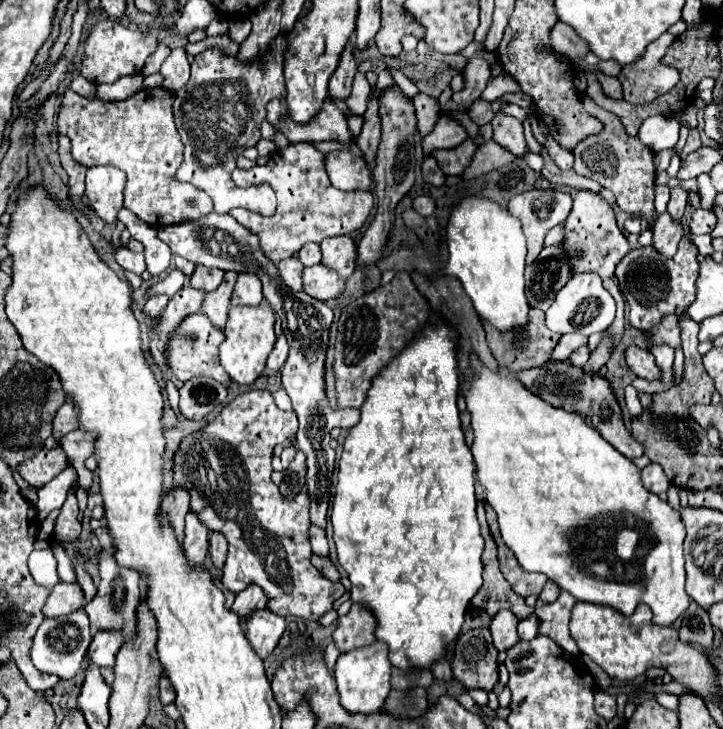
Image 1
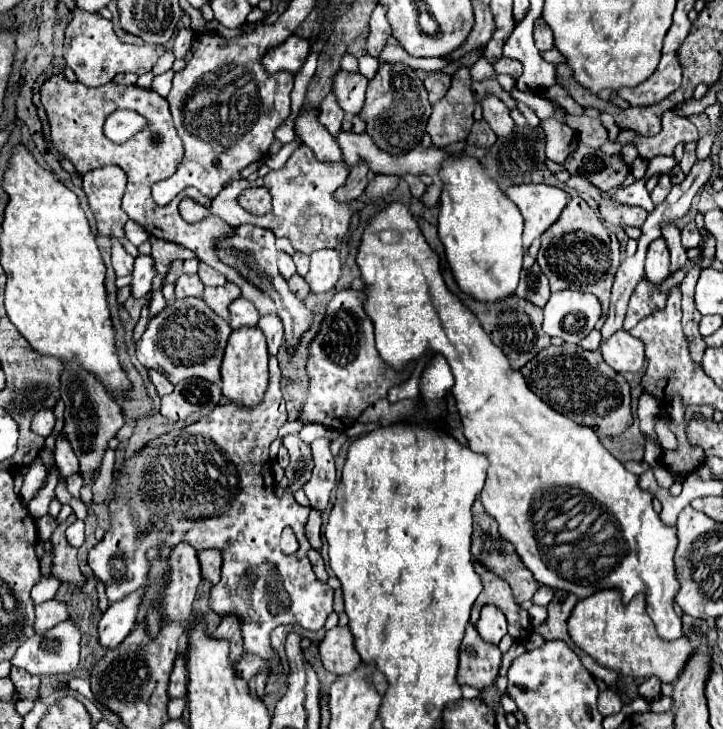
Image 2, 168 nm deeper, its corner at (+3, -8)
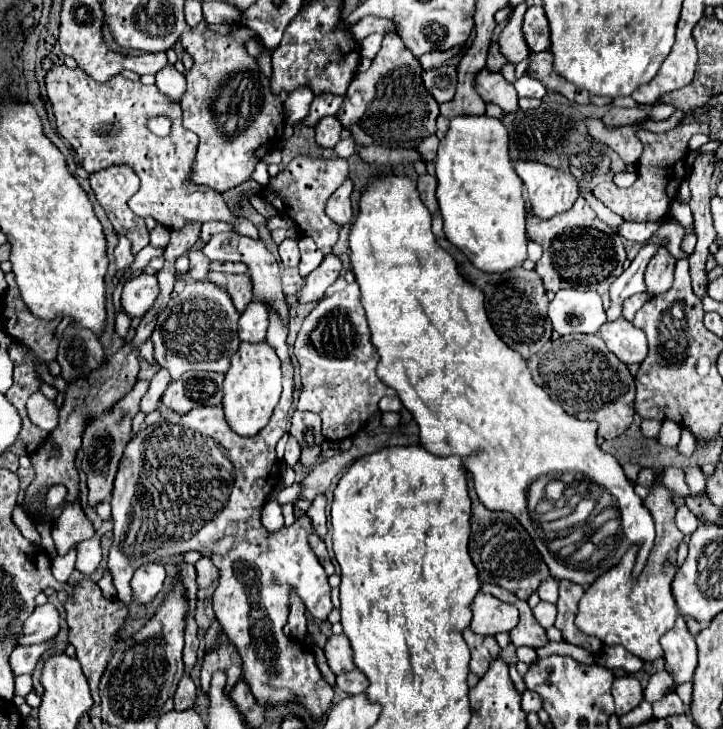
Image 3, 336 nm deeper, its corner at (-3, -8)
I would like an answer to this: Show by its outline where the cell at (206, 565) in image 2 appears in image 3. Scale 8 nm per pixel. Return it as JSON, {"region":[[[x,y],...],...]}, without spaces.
{"region":[[[201,557],[197,563],[195,563],[195,569],[197,569],[197,583],[199,587],[209,587],[215,579],[219,579],[219,569],[211,563],[209,557]]]}

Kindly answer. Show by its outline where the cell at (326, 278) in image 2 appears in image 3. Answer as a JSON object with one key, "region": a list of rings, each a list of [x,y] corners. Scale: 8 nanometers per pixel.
{"region":[[[327,253],[323,263],[311,271],[311,275],[305,277],[305,287],[297,293],[301,303],[309,303],[309,301],[319,301],[325,297],[327,287],[331,287],[335,283],[335,279],[341,273],[341,259],[335,253]]]}

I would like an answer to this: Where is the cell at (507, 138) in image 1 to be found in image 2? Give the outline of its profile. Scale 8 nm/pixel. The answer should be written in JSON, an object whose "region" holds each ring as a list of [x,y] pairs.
{"region":[[[485,95],[479,99],[479,103],[483,107],[483,119],[497,135],[509,135],[509,131],[513,131],[515,123],[509,117],[509,107],[501,99],[495,95]]]}

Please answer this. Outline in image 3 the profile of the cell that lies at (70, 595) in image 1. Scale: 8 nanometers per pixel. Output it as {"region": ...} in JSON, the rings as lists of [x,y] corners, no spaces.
{"region":[[[45,603],[43,607],[37,607],[25,621],[19,643],[21,645],[43,643],[55,637],[57,631],[59,631],[59,611],[53,603]]]}

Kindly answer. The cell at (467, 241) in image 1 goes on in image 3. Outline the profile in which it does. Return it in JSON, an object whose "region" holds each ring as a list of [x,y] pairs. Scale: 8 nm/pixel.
{"region":[[[485,115],[455,117],[449,125],[449,131],[439,141],[435,167],[437,167],[437,201],[441,217],[445,221],[443,225],[445,237],[455,247],[459,247],[479,271],[491,275],[503,275],[507,271],[517,269],[527,259],[527,243],[529,243],[525,233],[527,209],[523,201],[521,179],[513,171],[513,163],[509,161],[509,135],[503,123],[499,119],[489,119]]]}

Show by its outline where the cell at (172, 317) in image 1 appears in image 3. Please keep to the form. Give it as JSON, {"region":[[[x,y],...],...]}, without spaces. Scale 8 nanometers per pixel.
{"region":[[[189,251],[189,279],[207,279],[209,273],[209,259],[201,251]]]}

